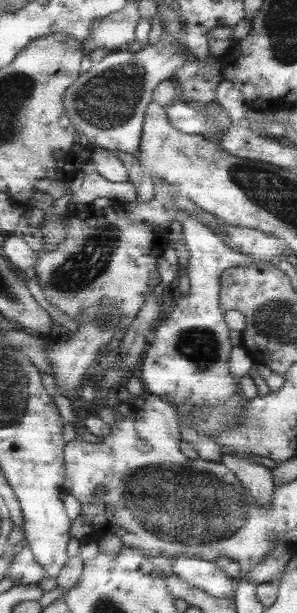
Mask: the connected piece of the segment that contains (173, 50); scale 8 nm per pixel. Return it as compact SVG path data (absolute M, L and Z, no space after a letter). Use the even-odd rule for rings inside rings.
M166 31L155 44L144 44L135 53L129 49L111 51L101 61L93 63L90 69L83 72L65 91L63 101L70 122L91 148L99 147L107 151L137 155L146 109L153 99L154 87L163 80L173 80L174 73L180 68L183 60L184 51Z

